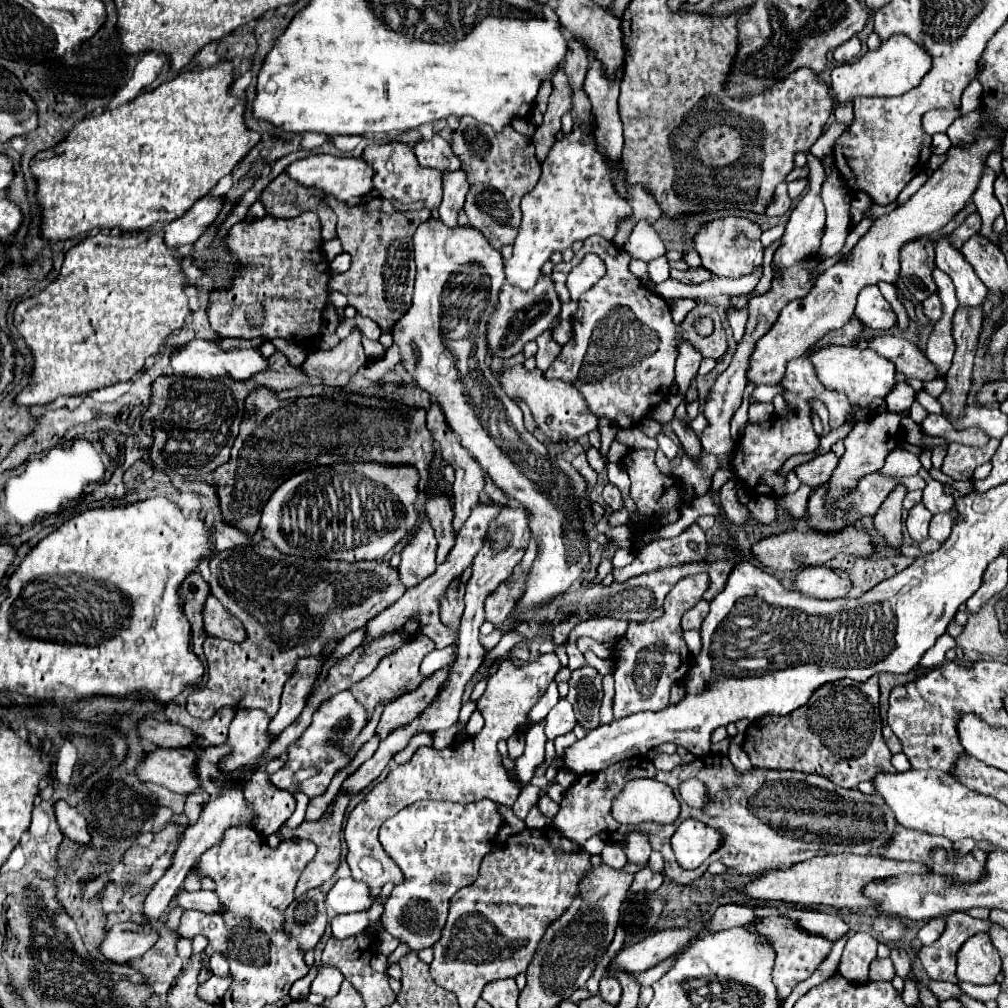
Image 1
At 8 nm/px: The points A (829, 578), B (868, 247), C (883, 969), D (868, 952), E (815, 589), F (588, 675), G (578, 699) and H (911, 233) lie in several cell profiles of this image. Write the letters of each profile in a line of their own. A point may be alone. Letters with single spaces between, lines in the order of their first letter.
A E
B H
C
D
F G

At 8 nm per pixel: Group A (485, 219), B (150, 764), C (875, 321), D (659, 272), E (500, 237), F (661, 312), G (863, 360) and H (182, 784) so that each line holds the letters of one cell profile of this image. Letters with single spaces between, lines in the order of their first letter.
A E
B H
C
D
F
G

